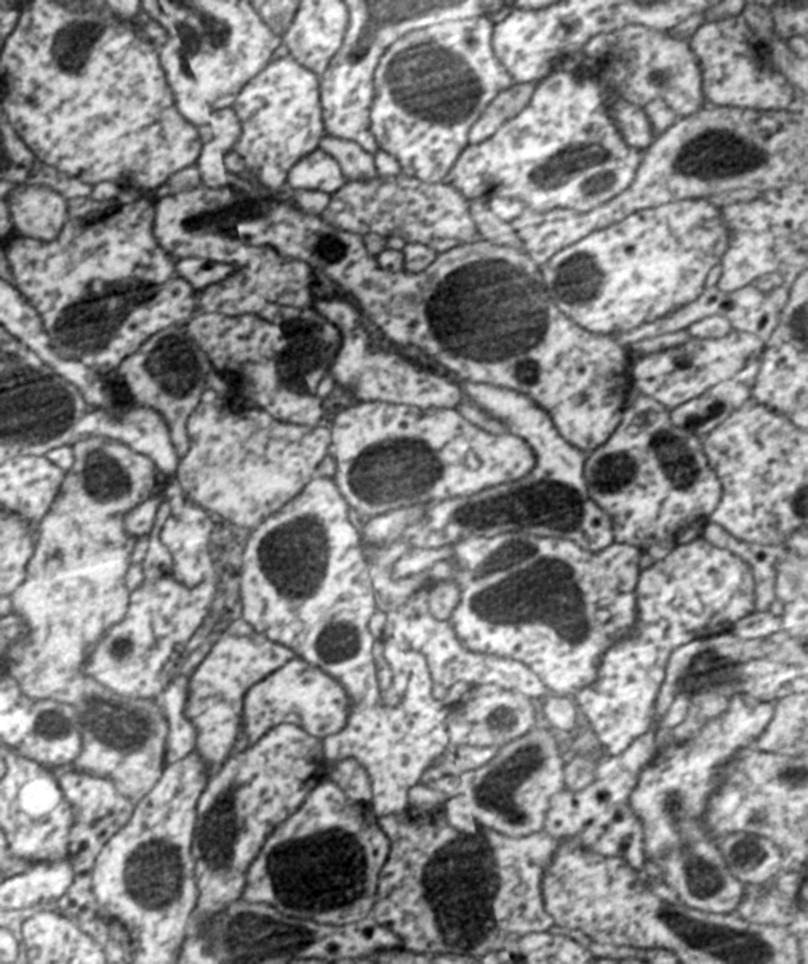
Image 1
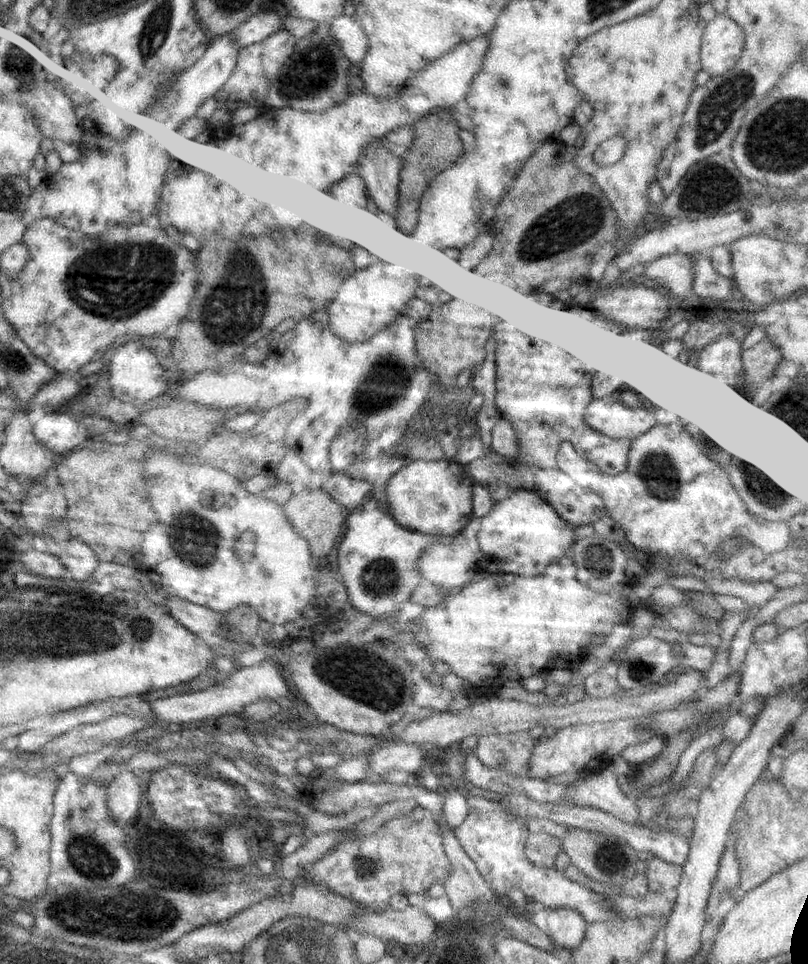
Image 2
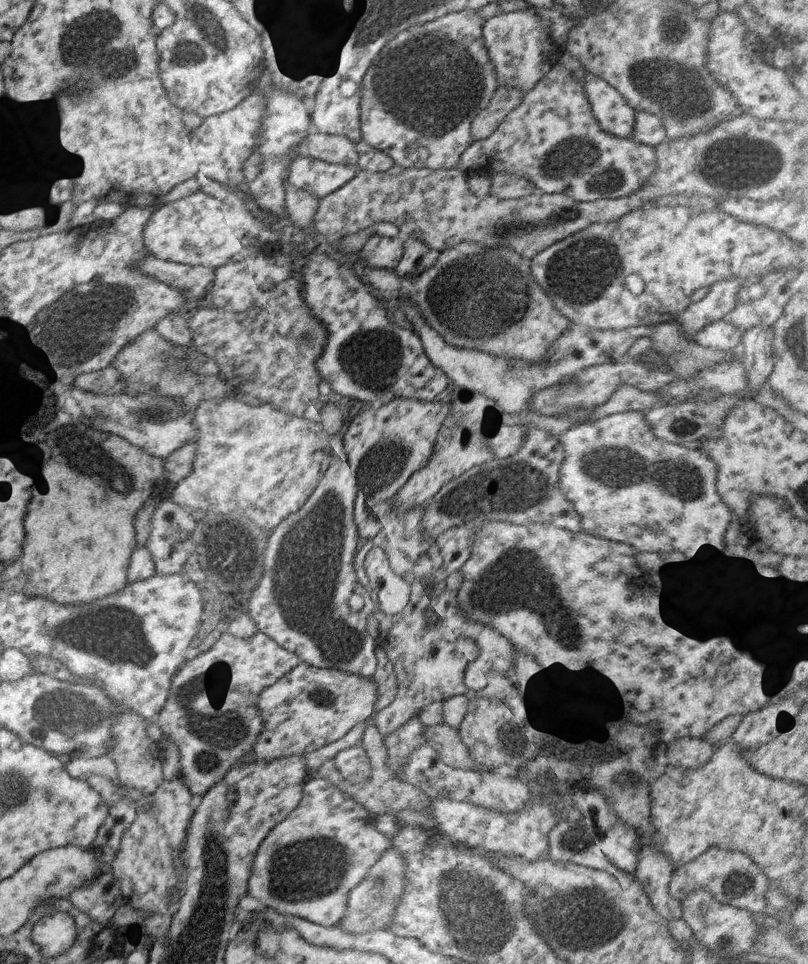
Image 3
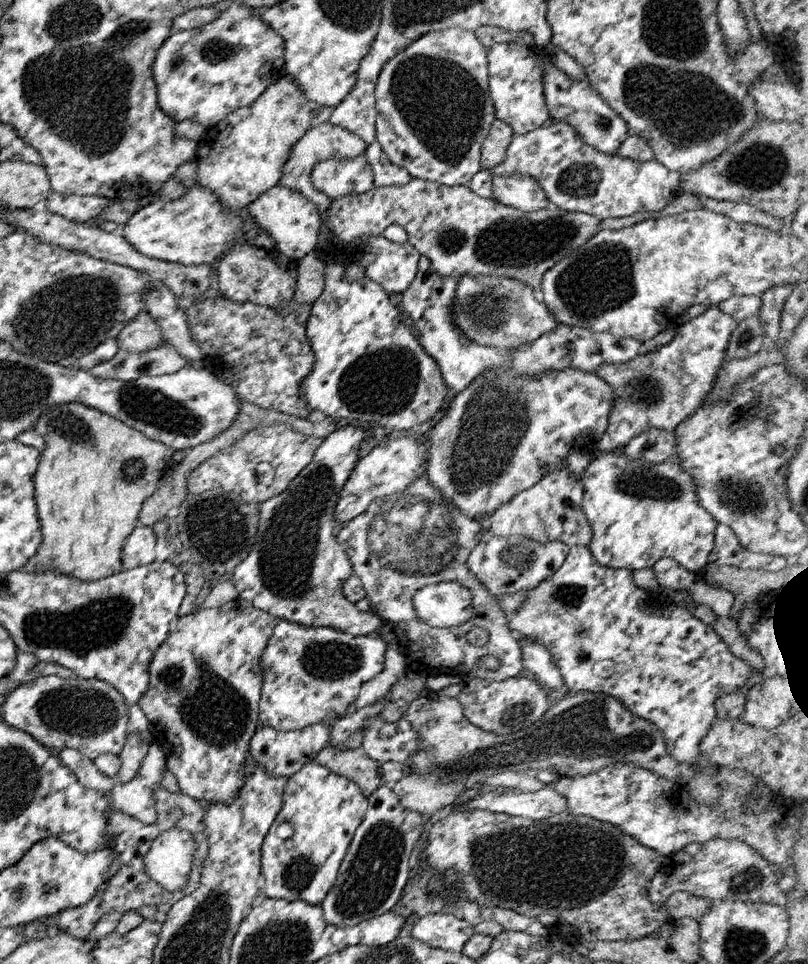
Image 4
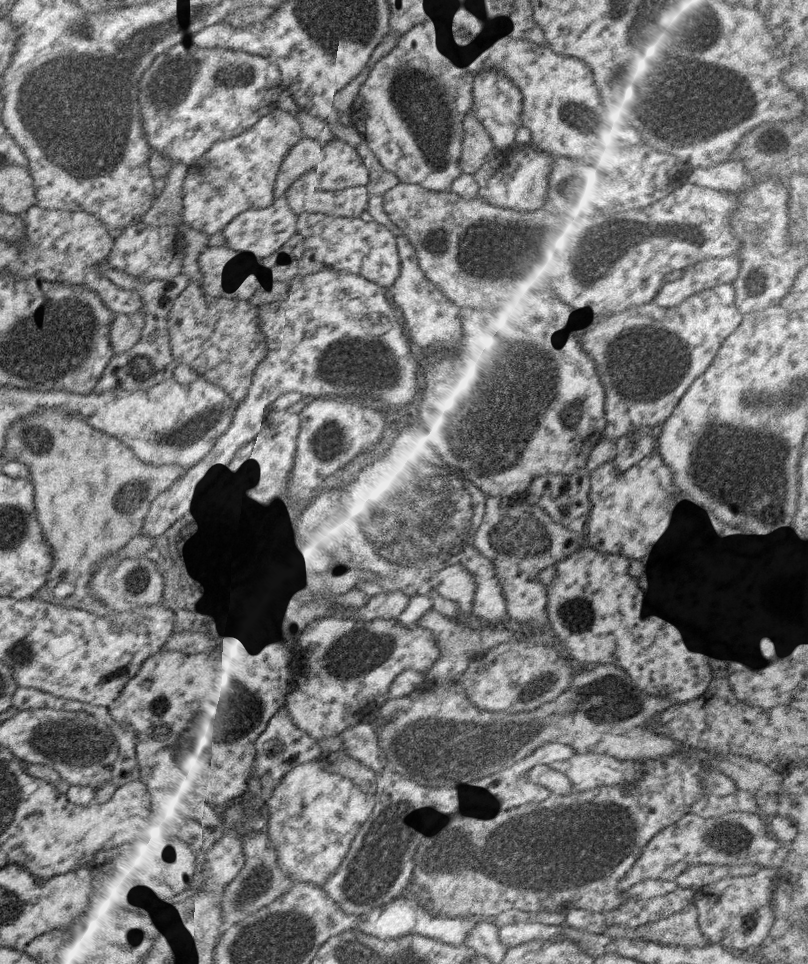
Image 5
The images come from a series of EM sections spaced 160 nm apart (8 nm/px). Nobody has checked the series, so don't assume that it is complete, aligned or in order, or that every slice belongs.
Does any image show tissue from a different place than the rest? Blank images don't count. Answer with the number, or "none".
2

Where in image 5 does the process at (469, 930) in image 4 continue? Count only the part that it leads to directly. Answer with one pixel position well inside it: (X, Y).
(483, 939)

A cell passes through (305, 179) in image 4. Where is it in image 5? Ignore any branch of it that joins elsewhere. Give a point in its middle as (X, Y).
(307, 154)

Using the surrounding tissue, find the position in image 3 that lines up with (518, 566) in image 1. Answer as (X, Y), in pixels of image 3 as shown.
(496, 553)

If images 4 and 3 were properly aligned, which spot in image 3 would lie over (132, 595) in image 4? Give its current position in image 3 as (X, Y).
(134, 607)

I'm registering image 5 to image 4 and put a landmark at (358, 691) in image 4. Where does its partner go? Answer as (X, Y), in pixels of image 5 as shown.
(371, 687)

